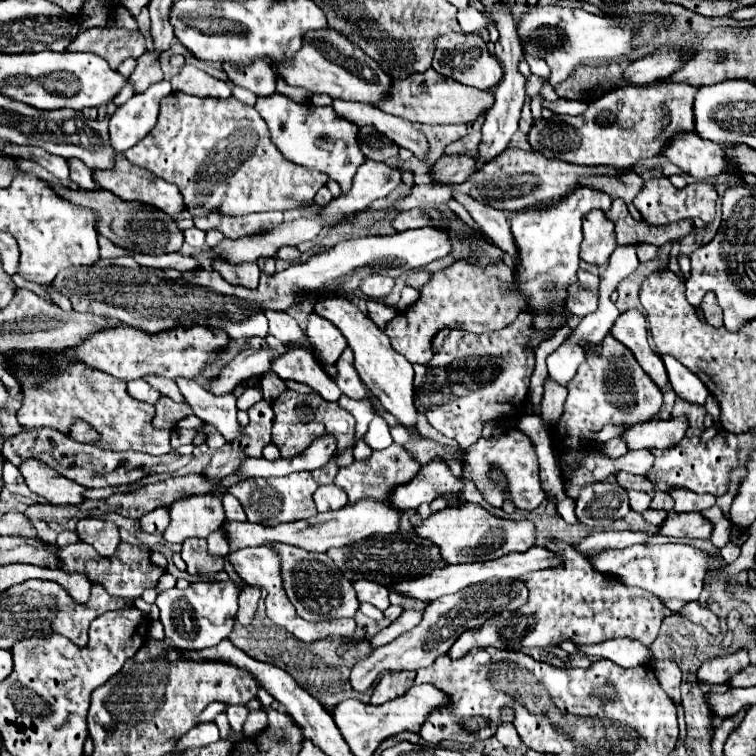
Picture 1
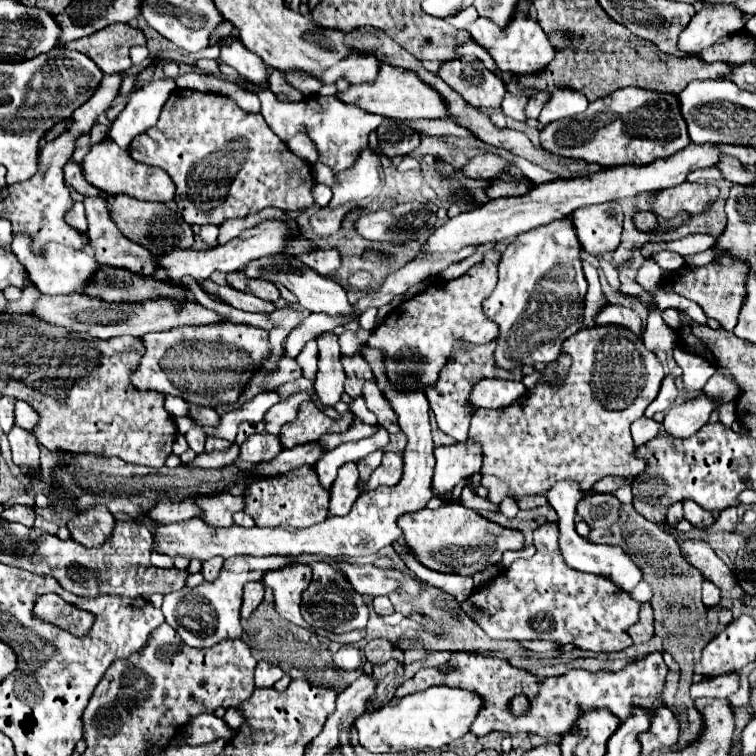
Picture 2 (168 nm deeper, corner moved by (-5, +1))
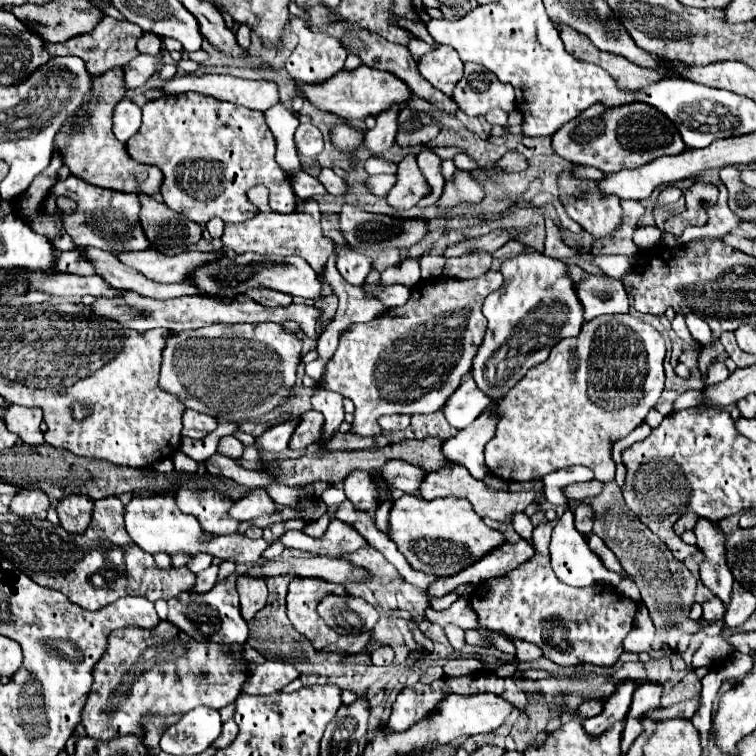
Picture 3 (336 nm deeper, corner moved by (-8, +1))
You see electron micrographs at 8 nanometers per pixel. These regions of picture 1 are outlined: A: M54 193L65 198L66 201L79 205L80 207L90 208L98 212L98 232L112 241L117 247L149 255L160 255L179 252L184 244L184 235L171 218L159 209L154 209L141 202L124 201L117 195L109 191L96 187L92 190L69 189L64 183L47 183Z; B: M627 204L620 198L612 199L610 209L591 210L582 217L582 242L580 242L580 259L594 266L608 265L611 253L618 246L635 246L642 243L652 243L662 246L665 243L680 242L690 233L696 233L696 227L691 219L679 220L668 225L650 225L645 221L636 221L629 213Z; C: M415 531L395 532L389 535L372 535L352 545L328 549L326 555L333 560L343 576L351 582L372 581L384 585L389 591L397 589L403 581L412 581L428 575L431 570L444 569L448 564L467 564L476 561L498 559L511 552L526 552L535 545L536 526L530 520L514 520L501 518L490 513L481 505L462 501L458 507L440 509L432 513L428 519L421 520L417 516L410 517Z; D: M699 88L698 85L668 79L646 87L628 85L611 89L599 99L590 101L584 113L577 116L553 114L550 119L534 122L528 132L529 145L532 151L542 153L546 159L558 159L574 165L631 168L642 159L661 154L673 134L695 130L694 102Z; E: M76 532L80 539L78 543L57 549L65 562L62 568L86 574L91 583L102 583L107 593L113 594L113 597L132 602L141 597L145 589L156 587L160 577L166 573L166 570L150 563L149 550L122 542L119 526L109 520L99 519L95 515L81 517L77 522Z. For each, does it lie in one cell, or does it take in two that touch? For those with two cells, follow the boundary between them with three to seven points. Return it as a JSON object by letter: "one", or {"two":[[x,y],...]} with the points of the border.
{"A":"one","B":{"two":[[605,211],[605,216],[613,225],[615,241],[618,245]]},"C":{"two":[[413,532],[433,540],[438,545],[441,556],[448,563]]},"D":"one","E":{"two":[[80,540],[88,543],[103,556],[113,554],[122,542]]}}

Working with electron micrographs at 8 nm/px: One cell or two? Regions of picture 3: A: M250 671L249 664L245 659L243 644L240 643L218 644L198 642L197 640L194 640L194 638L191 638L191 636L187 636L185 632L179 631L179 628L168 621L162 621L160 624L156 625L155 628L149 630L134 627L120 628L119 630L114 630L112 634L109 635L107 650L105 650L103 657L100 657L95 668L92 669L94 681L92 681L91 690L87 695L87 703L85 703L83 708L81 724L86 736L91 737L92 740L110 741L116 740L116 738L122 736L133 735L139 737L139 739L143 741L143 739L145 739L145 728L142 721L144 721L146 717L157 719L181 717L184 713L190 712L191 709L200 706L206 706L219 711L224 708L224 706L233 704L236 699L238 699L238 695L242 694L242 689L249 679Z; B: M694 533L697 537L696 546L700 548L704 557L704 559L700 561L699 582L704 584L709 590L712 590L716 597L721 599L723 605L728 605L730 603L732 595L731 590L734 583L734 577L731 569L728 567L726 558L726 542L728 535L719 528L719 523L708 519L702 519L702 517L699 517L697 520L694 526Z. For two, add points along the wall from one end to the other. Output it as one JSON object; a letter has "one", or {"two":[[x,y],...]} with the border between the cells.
{"A":"one","B":"one"}

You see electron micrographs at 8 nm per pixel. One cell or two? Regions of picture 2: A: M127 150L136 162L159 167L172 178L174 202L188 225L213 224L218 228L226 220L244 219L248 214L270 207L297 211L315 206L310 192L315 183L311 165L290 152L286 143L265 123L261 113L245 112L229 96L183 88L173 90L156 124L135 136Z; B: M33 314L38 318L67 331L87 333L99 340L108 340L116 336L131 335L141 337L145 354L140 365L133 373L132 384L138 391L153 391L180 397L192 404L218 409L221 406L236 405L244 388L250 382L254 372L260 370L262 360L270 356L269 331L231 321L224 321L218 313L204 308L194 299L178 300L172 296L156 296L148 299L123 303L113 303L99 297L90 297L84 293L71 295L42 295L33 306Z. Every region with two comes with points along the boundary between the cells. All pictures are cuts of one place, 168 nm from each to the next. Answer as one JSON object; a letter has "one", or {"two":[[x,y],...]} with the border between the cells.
{"A":"one","B":{"two":[[223,321],[202,325],[176,326],[170,329],[152,331],[141,337]]}}

